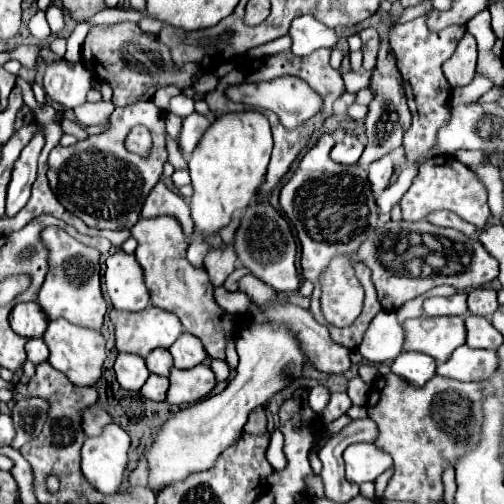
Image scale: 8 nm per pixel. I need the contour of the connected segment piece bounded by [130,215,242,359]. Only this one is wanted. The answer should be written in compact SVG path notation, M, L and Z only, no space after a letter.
M158 215L152 219L140 217L130 233L138 241L138 249L134 255L144 269L144 281L150 291L152 305L180 317L184 331L198 337L212 359L226 359L228 337L236 337L242 317L224 311L214 301L214 285L210 283L208 273L186 261L186 237L178 219L172 215Z

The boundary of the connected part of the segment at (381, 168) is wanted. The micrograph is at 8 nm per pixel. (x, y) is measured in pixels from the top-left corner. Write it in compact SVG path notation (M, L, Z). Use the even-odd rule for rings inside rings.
M384 155L380 161L376 163L370 163L368 167L368 179L372 183L372 189L374 191L382 191L384 187L388 187L388 181L392 177L392 171L394 171L394 163L392 163L392 155Z

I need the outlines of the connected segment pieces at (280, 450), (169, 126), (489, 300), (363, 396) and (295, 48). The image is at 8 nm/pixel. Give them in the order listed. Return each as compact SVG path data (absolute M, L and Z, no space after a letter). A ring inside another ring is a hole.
M276 429L270 437L270 447L268 447L268 459L274 465L275 471L283 470L287 465L286 455L284 455L284 435Z
M166 113L166 131L170 137L178 137L182 129L182 119L174 113Z
M480 287L480 289L474 289L468 293L468 311L472 315L482 315L482 317L490 319L496 309L498 309L498 301L496 301L494 289Z
M360 377L348 379L348 389L346 389L346 393L348 393L348 397L350 397L353 405L366 405L368 401L368 391L370 391L370 387L368 387Z
M302 15L292 21L290 25L290 37L292 37L292 47L290 53L296 57L306 57L316 49L330 49L340 41L340 35L320 23L312 15Z

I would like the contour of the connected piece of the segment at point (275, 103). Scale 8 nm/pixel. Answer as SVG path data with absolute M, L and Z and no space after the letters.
M280 77L254 83L254 107L270 109L290 131L322 111L322 99L302 79Z

